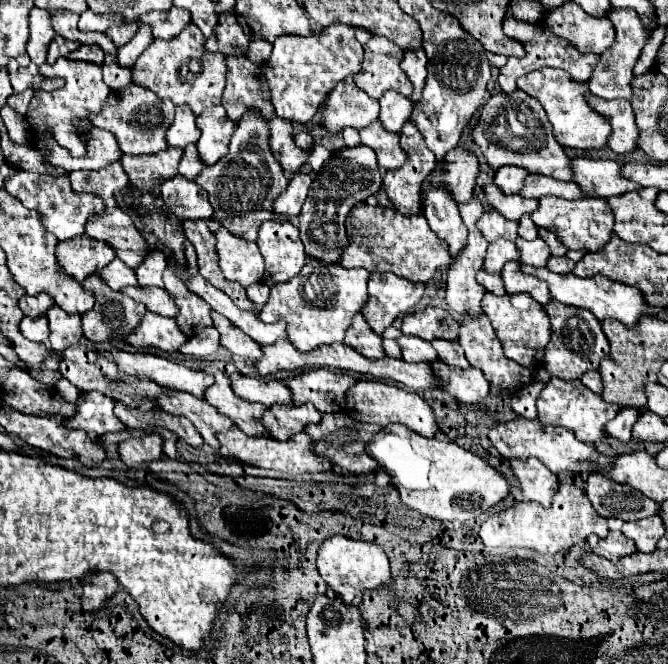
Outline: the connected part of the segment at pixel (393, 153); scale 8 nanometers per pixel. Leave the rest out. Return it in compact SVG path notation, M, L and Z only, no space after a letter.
M378 120L372 122L368 128L360 130L360 144L374 148L378 166L384 170L396 170L406 160L406 154L402 152L398 138L400 138L398 134L386 132Z

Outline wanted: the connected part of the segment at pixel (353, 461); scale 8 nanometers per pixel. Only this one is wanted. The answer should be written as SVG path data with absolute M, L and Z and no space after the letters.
M336 412L336 414L324 414L322 420L318 424L310 424L306 428L306 434L310 434L316 440L314 450L320 456L328 456L328 460L332 460L336 466L340 466L342 470L350 472L350 474L372 474L376 470L380 470L380 466L376 464L376 460L372 460L366 454L366 444L370 442L370 438L374 438L374 434L378 434L382 428L376 424L362 424L352 420L348 414Z

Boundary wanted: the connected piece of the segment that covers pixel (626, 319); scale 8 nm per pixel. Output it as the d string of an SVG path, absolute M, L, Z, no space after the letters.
M522 264L520 270L528 276L536 276L538 280L544 280L550 288L550 296L552 300L558 300L562 304L568 306L580 306L580 308L588 308L598 320L602 318L616 318L622 324L628 326L636 326L640 316L648 316L650 314L650 306L644 302L644 296L640 294L640 290L624 286L620 282L614 282L606 276L592 276L592 278L578 278L574 274L554 274L548 268L532 268L528 264Z

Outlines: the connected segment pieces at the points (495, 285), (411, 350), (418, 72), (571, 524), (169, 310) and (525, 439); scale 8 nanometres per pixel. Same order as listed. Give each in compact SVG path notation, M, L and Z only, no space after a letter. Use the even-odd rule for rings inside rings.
M480 270L478 276L476 276L476 280L490 294L496 294L496 296L504 296L506 294L504 292L504 286L502 286L502 280L500 280L500 274L488 274L488 272Z
M400 336L398 340L398 346L400 346L400 352L402 352L402 360L408 360L408 362L430 362L430 360L436 360L436 350L432 348L430 342L426 340L420 340L416 336Z
M406 50L404 52L404 60L402 60L402 70L406 72L408 80L414 86L414 92L410 96L410 100L416 104L416 100L420 100L420 92L424 90L424 80L426 80L426 54L424 50Z
M560 484L550 508L544 508L536 502L520 502L504 512L490 516L480 528L480 538L486 546L530 548L546 554L558 554L558 552L570 550L578 542L586 540L590 534L606 536L608 534L606 518L596 516L596 510L592 508L586 492L576 488L574 484Z
M154 286L152 288L124 288L122 292L130 298L134 298L136 302L144 304L146 310L150 310L154 314L172 318L178 312L176 304L172 302L172 298L168 296L168 292L164 288L154 288Z
M516 418L506 424L494 424L488 432L490 442L496 446L502 458L512 460L528 460L530 456L542 460L554 474L560 472L570 472L570 474L584 474L584 472L596 472L604 470L610 472L612 460L600 452L596 452L592 446L586 446L584 442L576 440L568 428L554 428L554 426L544 426L540 420L526 420L526 418Z

